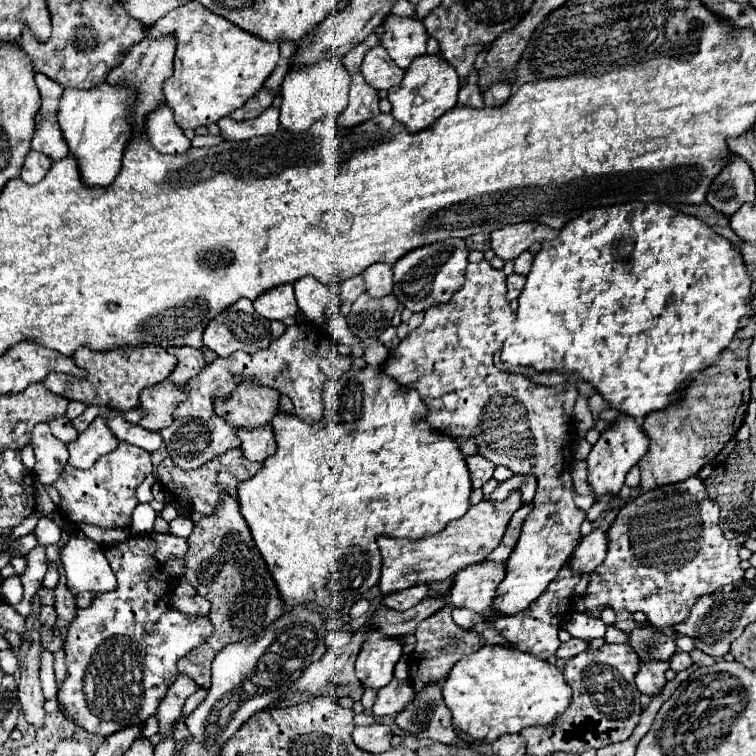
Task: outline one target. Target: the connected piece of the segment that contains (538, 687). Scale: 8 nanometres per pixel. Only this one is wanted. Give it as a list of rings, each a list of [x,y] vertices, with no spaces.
[[[483,645],[479,651],[465,655],[461,661],[457,661],[457,665],[453,665],[451,673],[443,683],[443,699],[453,713],[453,729],[461,737],[467,737],[469,733],[473,741],[493,743],[505,733],[519,733],[529,725],[553,723],[571,705],[571,689],[565,683],[563,673],[543,659],[517,651],[513,647]]]

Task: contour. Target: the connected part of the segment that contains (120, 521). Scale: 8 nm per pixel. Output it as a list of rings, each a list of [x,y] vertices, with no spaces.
[[[119,443],[115,451],[99,457],[91,469],[63,469],[59,479],[53,483],[61,495],[59,511],[75,527],[81,523],[101,529],[129,527],[133,509],[139,505],[139,501],[135,501],[135,489],[149,473],[153,473],[151,455],[143,449],[137,449],[135,445]]]

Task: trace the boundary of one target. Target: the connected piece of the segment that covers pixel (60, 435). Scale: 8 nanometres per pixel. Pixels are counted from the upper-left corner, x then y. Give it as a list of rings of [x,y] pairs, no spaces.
[[[61,417],[61,421],[51,421],[49,427],[51,427],[53,435],[55,435],[59,441],[63,441],[65,445],[73,443],[73,441],[77,439],[77,435],[79,435],[79,433],[73,429],[73,425],[69,423],[69,419],[63,419],[63,417]]]

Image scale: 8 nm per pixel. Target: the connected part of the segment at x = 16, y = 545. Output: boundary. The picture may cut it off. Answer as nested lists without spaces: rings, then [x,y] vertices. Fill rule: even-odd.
[[[29,533],[29,535],[25,535],[25,537],[15,539],[15,541],[9,545],[9,549],[11,549],[11,553],[15,553],[15,555],[27,555],[35,545],[37,545],[37,539],[35,539],[33,533]]]

